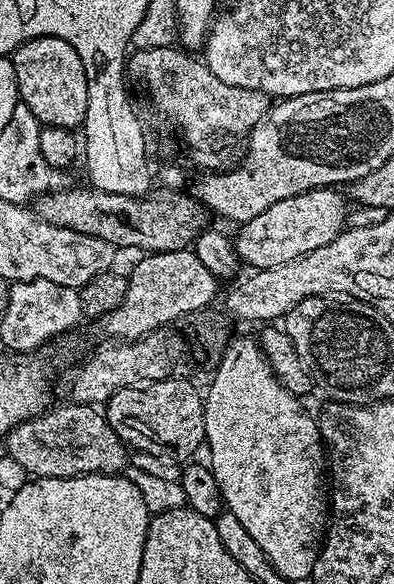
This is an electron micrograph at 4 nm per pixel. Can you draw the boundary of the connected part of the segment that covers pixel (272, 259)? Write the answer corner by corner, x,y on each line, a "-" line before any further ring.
334,187
310,188
309,191
297,194
293,198
285,198
281,202
273,202
273,206
269,206
269,210
264,210
262,214
257,214
257,218
246,221
246,223
244,223
242,227
240,227
243,229
241,229
240,232
237,234
234,233
233,243
235,246
235,253
238,254
240,261
242,261
244,265
252,264
250,267
252,269
258,270
261,268
268,268
269,266
281,266
285,262
293,262
293,258
301,258
305,254
309,254
309,250
317,250
317,246
329,246
329,242
333,242
333,238
337,238
344,232
345,225
348,223
349,220
349,207
347,208
348,201
345,199
345,196
345,201
343,201
343,196
339,192
342,191
336,190

